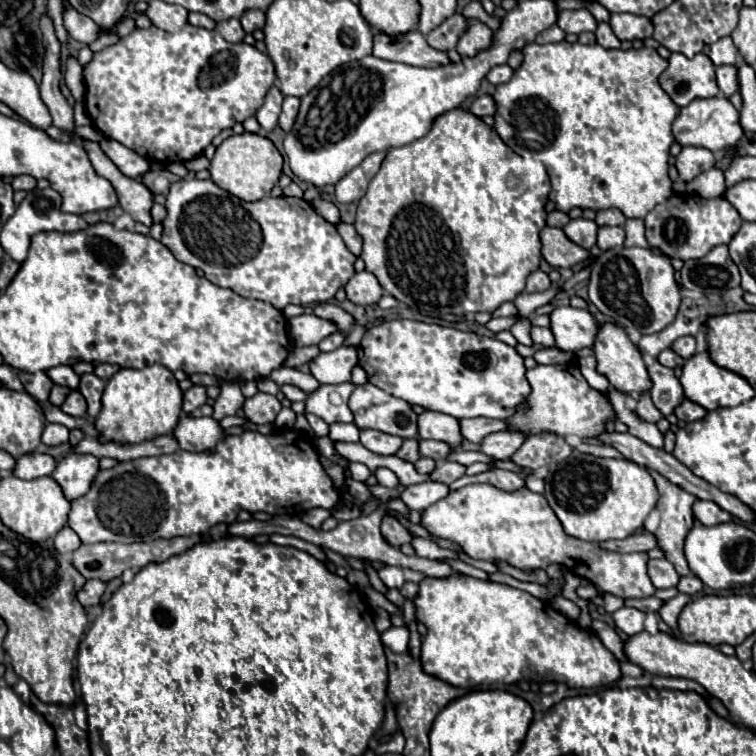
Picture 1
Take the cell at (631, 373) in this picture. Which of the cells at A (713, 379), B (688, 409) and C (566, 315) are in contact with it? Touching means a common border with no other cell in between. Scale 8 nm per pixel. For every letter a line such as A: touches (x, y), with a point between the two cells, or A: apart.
A: apart
B: apart
C: touches (595, 337)

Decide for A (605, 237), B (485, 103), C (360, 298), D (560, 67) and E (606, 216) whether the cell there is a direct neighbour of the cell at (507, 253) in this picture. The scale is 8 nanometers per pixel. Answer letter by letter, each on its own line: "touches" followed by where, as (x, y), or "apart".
A: apart
B: touches (475, 114)
C: touches (377, 279)
D: touches (506, 143)
E: apart

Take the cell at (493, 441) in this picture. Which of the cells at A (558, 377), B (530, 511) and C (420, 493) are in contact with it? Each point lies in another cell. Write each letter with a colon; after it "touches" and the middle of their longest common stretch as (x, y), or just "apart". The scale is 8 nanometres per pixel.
A: touches (516, 431)
B: apart
C: apart

